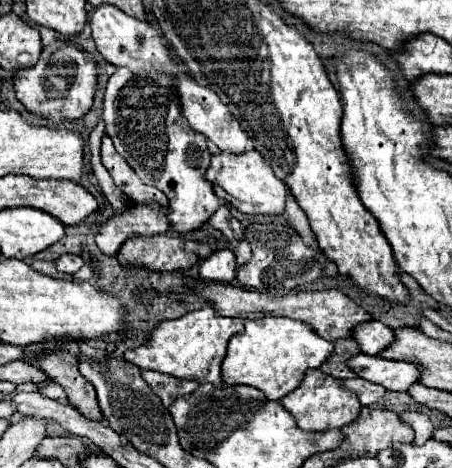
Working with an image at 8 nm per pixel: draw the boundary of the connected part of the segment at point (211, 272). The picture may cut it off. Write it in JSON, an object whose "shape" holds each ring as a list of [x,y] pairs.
{"shape":[[[230,249],[214,251],[208,259],[200,263],[200,279],[230,283],[236,275],[236,259]]]}

